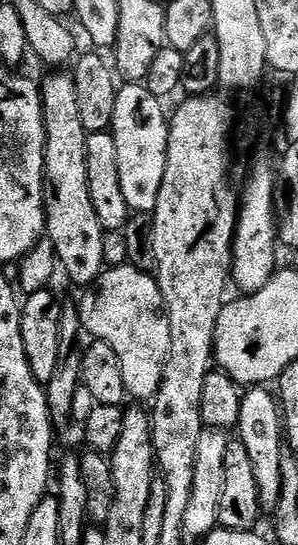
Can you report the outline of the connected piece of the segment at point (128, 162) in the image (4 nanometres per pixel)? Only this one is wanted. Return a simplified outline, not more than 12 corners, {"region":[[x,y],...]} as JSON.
{"region":[[117,89],[110,132],[129,211],[151,215],[166,176],[165,103]]}

